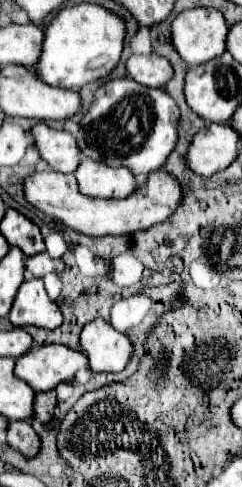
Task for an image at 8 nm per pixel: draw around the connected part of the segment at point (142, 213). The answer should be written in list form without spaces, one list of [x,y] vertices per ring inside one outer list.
[[[45,169],[25,179],[25,197],[33,207],[43,211],[49,219],[63,223],[79,233],[101,237],[101,235],[127,235],[163,223],[179,207],[179,201],[183,199],[183,187],[175,175],[167,173],[165,169],[159,169],[155,173],[149,173],[145,187],[137,189],[129,197],[123,199],[83,197],[83,193],[79,193],[79,185],[73,173],[65,175],[65,173],[55,173],[53,169]]]

